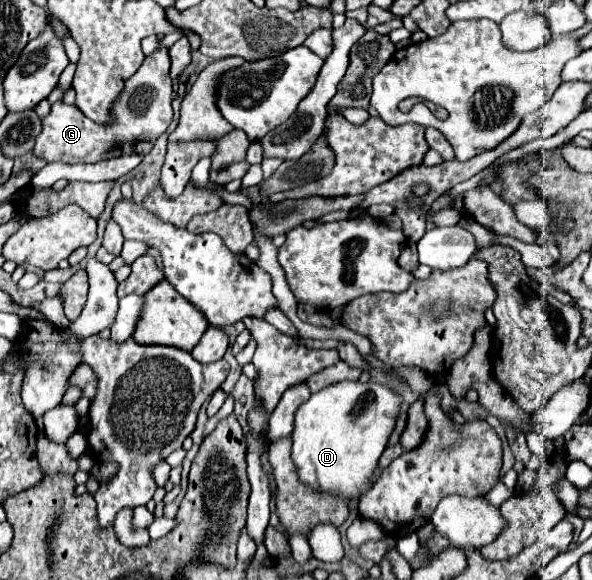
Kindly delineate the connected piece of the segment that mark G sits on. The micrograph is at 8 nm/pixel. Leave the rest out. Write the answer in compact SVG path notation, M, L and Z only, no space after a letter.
M159 49L143 61L143 67L139 67L139 71L125 83L117 101L113 101L109 125L91 121L75 105L63 101L53 103L51 113L43 119L43 131L37 137L33 155L47 163L63 161L69 165L97 163L121 155L147 155L173 119L171 101L173 81L169 77L169 55L167 49Z

